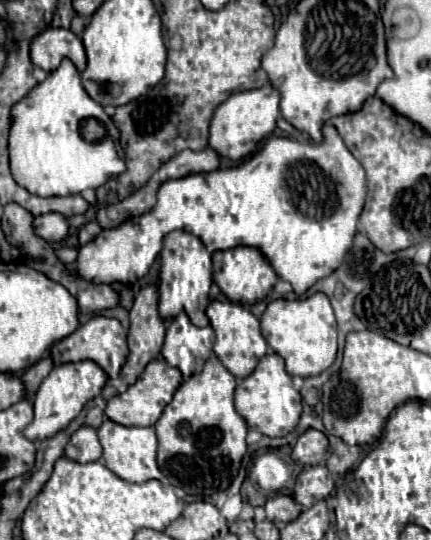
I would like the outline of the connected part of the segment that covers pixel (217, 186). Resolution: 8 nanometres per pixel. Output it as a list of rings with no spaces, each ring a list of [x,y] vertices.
[[[329,124],[323,126],[321,144],[297,142],[297,146],[293,146],[291,138],[271,136],[259,152],[245,158],[237,166],[221,168],[205,174],[189,174],[185,178],[163,182],[157,194],[157,204],[153,206],[151,212],[129,218],[117,228],[103,230],[95,240],[79,248],[75,266],[79,276],[85,278],[87,282],[133,284],[149,272],[151,264],[155,262],[155,258],[163,248],[165,234],[173,230],[185,230],[201,238],[201,242],[207,246],[209,252],[229,250],[235,246],[259,248],[265,254],[265,258],[271,262],[277,276],[291,282],[295,294],[305,294],[317,280],[337,270],[345,254],[353,246],[353,236],[357,232],[357,220],[363,210],[365,194],[367,194],[365,170],[357,162],[357,158],[353,158],[349,148],[343,144],[335,126]]]

